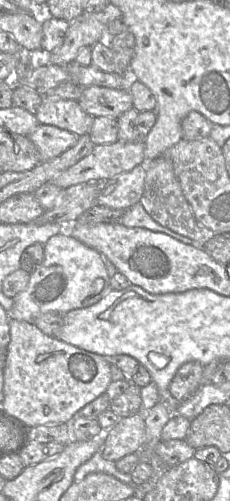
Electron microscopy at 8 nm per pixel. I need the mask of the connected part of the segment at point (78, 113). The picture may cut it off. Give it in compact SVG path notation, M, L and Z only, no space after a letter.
M44 98L35 112L41 125L67 130L78 137L88 134L94 117L87 114L76 100Z

